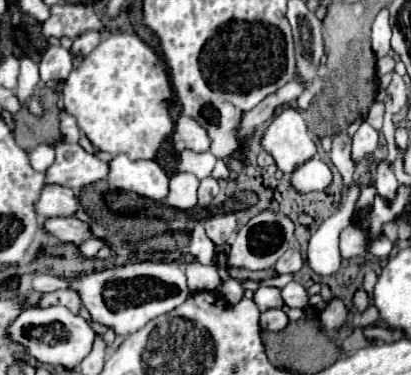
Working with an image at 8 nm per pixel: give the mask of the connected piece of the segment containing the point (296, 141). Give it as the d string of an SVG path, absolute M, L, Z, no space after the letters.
M286 107L274 117L260 145L274 157L274 163L284 175L290 175L298 163L306 163L306 159L316 155L316 143L308 133L306 121L302 113L292 107Z

